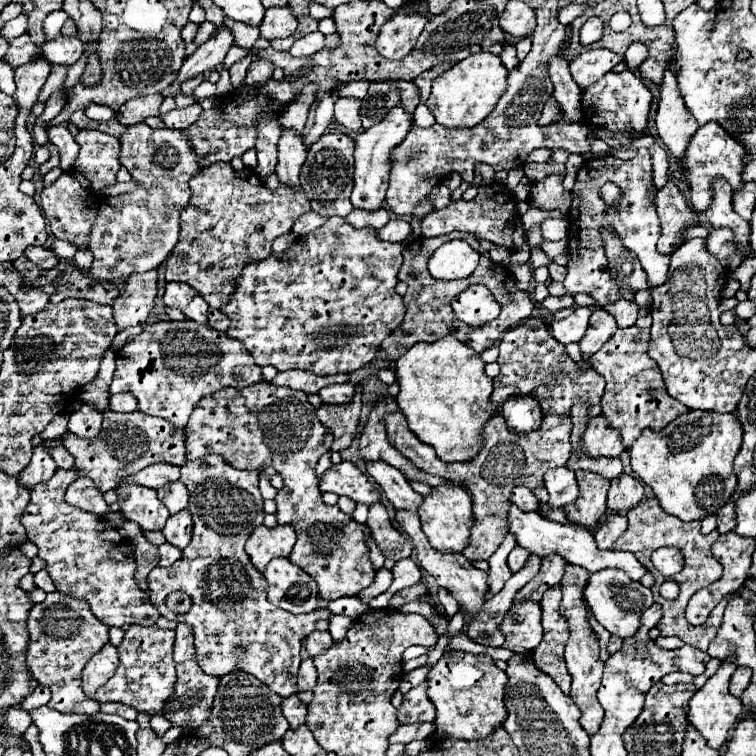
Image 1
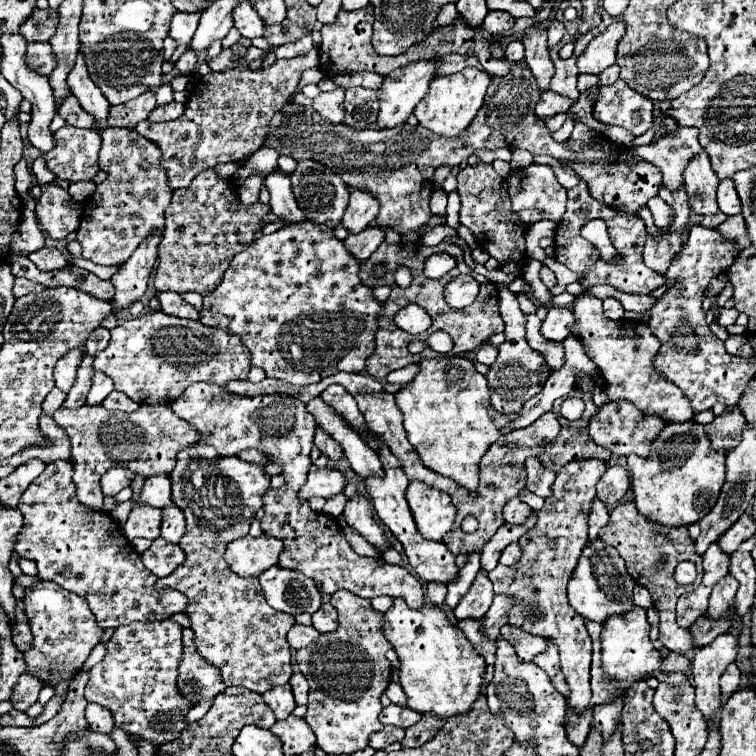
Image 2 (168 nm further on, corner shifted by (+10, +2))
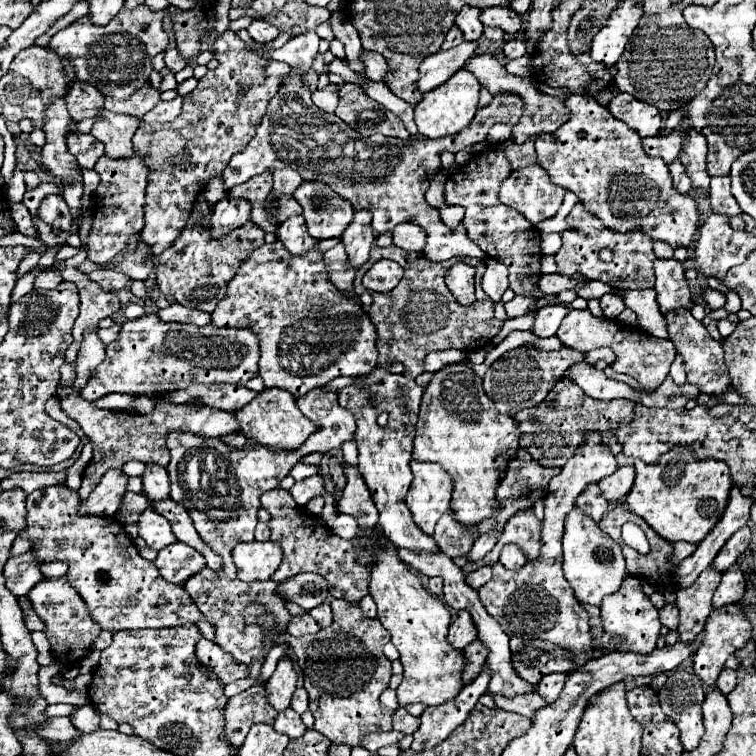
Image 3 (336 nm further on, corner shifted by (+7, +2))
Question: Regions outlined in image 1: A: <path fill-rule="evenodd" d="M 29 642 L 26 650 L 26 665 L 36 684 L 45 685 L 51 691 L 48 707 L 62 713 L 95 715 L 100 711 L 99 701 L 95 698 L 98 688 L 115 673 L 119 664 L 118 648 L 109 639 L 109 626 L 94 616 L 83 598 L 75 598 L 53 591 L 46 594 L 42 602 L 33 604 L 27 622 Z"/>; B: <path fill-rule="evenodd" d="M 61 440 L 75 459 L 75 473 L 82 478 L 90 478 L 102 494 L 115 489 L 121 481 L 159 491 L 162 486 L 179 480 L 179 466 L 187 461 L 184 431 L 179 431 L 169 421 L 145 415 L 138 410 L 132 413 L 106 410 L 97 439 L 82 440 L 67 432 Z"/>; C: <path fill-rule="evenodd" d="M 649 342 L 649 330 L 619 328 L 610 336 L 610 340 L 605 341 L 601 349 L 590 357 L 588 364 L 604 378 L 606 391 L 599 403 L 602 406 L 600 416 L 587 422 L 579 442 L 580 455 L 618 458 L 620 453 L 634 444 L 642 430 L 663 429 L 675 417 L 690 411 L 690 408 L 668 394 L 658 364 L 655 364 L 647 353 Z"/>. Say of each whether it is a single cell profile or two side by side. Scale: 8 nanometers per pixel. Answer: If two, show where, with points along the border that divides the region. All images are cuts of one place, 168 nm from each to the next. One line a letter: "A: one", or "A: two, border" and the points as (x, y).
A: two, border (108, 641), (85, 663), (81, 670), (81, 686), (90, 697), (94, 698)
B: two, border (178, 466), (169, 462), (154, 462), (138, 472), (130, 474), (124, 480)
C: two, border (600, 416), (603, 416), (617, 430), (621, 443), (627, 449)

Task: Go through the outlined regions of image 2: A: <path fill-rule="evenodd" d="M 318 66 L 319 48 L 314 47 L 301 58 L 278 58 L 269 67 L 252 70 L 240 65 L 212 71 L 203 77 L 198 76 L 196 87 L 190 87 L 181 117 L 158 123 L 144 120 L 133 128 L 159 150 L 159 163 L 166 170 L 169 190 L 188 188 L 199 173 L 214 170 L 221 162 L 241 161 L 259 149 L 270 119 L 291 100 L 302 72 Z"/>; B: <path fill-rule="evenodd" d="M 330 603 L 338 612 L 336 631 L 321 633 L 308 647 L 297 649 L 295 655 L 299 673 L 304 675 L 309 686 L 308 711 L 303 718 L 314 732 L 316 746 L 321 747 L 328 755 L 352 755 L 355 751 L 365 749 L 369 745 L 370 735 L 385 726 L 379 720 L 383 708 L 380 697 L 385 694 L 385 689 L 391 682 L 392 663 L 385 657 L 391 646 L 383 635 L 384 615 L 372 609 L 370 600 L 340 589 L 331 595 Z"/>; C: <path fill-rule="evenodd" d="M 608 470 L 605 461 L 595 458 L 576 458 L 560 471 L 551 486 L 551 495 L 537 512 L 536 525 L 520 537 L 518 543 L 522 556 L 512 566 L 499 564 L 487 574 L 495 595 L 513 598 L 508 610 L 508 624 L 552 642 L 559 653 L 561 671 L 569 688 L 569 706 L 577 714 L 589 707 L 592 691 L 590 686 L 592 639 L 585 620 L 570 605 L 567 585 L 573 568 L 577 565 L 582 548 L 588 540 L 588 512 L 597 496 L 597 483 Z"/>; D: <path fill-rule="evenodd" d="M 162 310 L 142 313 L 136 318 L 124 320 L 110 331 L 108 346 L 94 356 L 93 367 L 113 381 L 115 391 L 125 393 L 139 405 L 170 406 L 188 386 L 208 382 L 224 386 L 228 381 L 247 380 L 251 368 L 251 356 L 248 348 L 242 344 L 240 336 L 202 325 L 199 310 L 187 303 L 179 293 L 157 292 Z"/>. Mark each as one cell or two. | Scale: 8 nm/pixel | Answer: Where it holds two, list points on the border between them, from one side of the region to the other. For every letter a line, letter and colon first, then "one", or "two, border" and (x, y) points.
A: one
B: one
C: one
D: two, border (160, 310), (173, 316), (198, 320)

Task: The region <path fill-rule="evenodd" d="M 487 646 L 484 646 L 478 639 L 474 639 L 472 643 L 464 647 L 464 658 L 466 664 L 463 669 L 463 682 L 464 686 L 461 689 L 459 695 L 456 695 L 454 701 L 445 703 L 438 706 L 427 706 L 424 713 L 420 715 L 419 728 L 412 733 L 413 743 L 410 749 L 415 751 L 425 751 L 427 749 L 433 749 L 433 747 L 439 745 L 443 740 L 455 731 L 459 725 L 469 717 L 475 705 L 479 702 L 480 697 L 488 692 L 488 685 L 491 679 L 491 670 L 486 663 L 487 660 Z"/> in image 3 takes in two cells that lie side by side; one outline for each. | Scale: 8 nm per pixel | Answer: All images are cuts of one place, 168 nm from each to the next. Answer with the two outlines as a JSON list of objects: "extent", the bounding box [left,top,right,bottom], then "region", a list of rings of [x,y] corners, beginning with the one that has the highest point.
[{"extent":[462,639,487,684],"region":[[[474,639],[472,643],[464,647],[464,658],[466,659],[462,674],[464,684],[470,683],[479,675],[483,662],[487,660],[487,654],[487,646],[484,646],[478,639]]]},{"extent":[410,662,491,751],"region":[[[483,662],[481,671],[470,683],[464,684],[454,701],[438,706],[427,706],[420,715],[419,728],[412,733],[410,749],[425,751],[433,749],[455,731],[469,717],[480,697],[488,692],[491,670]]]}]

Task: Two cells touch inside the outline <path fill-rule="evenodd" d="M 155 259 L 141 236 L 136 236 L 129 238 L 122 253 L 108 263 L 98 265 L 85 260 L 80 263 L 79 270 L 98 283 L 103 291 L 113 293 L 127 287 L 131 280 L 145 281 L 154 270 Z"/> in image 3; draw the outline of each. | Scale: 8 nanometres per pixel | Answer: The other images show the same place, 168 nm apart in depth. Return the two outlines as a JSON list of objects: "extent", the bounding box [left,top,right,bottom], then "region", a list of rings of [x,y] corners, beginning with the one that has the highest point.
[{"extent":[79,236,156,281],"region":[[[141,236],[128,239],[127,246],[122,253],[103,265],[98,265],[92,261],[85,260],[80,263],[79,270],[84,274],[89,274],[97,269],[109,269],[124,273],[130,280],[145,281],[149,274],[154,270],[156,257],[152,255],[147,244],[141,240]]]},{"extent":[87,269,131,293],"region":[[[109,269],[91,271],[91,273],[87,274],[87,277],[89,277],[91,281],[98,283],[103,291],[110,293],[117,292],[123,289],[123,287],[127,287],[127,283],[131,281],[130,277],[124,273],[118,273],[117,271]]]}]

